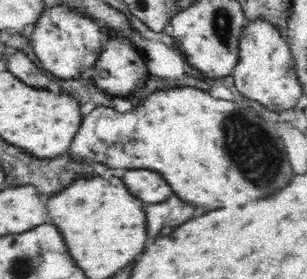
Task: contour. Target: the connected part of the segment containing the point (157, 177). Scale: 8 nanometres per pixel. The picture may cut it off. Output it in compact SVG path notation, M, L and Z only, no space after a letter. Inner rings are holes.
M128 169L124 179L130 191L147 204L164 202L173 193L168 179L156 170Z

